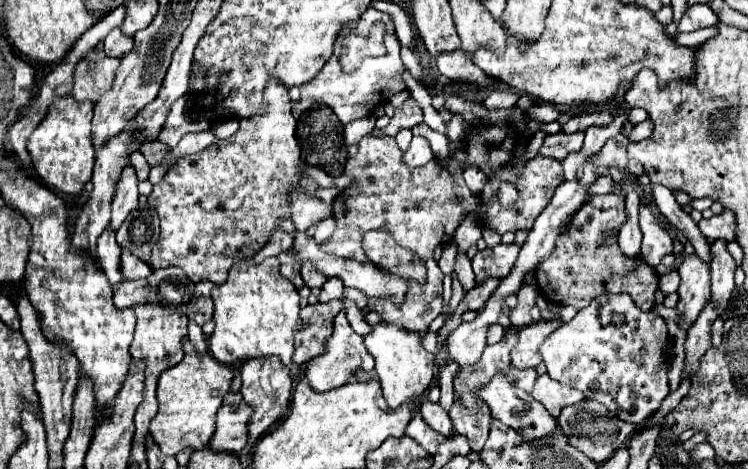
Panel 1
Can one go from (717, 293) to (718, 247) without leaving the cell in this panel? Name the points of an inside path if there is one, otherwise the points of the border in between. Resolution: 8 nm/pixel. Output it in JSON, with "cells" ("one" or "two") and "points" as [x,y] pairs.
{"cells":"one","points":[[725,285]]}

